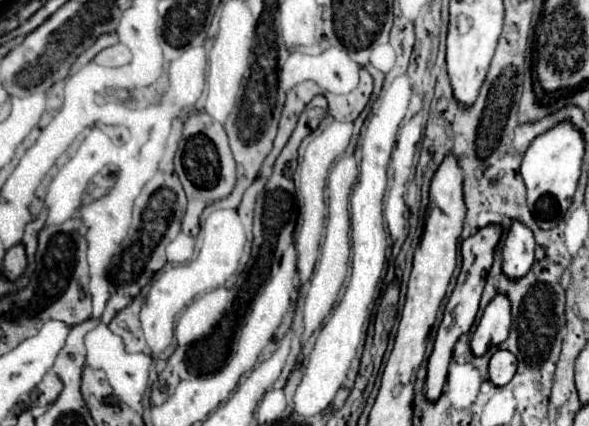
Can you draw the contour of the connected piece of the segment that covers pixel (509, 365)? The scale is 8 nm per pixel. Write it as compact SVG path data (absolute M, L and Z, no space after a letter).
M497 350L489 362L489 380L495 386L505 386L517 370L517 358L507 350Z

